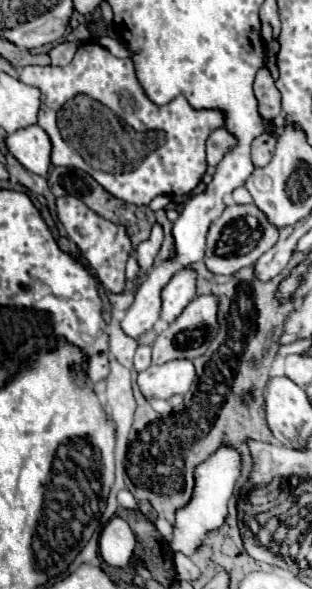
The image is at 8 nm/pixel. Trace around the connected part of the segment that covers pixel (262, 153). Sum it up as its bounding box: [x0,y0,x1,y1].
[252,132,276,166]

